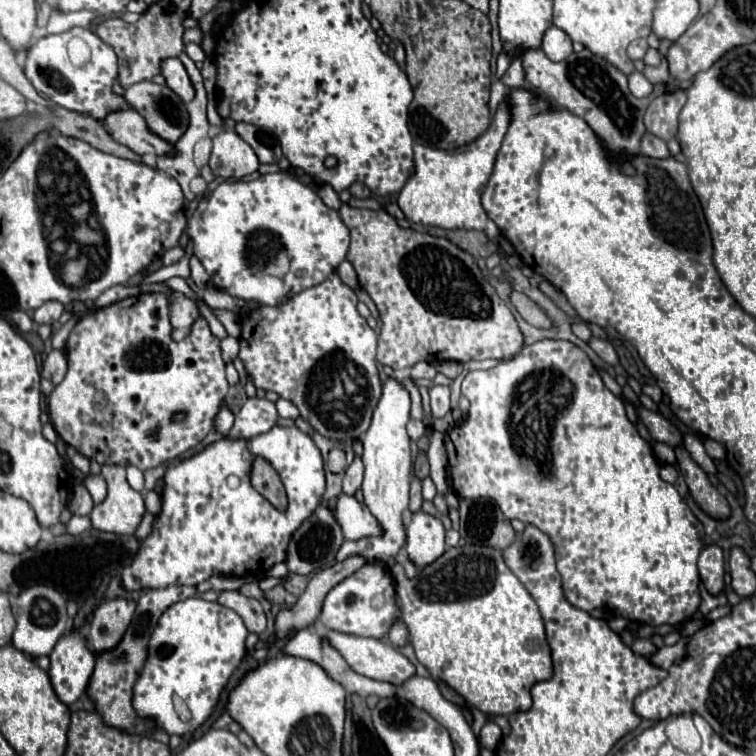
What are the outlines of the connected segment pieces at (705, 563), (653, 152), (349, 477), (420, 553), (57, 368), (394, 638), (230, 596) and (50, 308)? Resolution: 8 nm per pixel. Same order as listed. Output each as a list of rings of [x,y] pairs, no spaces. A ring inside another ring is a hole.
[[[710,545],[700,553],[698,571],[710,595],[720,595],[724,591],[724,555],[720,547]]]
[[[644,133],[642,143],[640,143],[640,153],[648,155],[648,157],[658,157],[658,159],[670,157],[666,141],[660,137],[652,137],[652,133]]]
[[[354,457],[354,461],[348,465],[346,469],[346,477],[344,477],[344,493],[354,495],[360,485],[362,485],[362,477],[364,477],[364,465],[360,457]]]
[[[416,511],[406,527],[408,543],[406,553],[416,567],[426,567],[436,561],[444,551],[444,525],[438,517],[424,511]]]
[[[52,349],[42,365],[42,393],[50,395],[52,389],[64,379],[66,375],[66,357],[64,351]]]
[[[402,619],[394,621],[392,623],[392,629],[388,631],[388,641],[394,645],[394,647],[404,647],[408,643],[408,629],[406,625],[402,623]]]
[[[222,591],[218,597],[218,603],[234,609],[242,617],[248,631],[262,633],[266,629],[266,615],[264,615],[264,609],[258,599],[244,597],[238,591]]]
[[[48,301],[48,303],[44,303],[42,307],[38,307],[38,309],[34,311],[34,321],[36,321],[38,325],[40,325],[40,323],[52,325],[54,321],[58,321],[58,317],[62,315],[62,311],[64,311],[62,303],[58,303],[58,301]]]

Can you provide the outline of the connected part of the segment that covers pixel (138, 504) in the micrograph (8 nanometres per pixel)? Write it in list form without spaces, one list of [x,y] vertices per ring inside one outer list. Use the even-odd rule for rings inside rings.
[[[102,465],[104,469],[104,479],[108,483],[108,497],[104,499],[104,503],[96,505],[90,513],[92,517],[92,527],[100,529],[100,531],[108,531],[108,533],[116,533],[116,535],[134,535],[134,531],[138,529],[146,507],[144,507],[144,497],[142,493],[134,491],[128,481],[126,481],[126,469],[122,465]]]

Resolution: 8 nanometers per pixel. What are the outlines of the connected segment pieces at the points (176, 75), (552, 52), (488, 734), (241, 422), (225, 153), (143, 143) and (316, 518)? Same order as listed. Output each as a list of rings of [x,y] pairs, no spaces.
[[[170,57],[170,59],[164,59],[160,63],[160,73],[162,77],[166,79],[166,85],[184,101],[192,101],[194,97],[194,89],[192,89],[192,83],[188,79],[188,73],[184,69],[184,65],[180,63],[180,59],[176,57]]]
[[[552,25],[542,37],[542,51],[550,61],[564,61],[572,53],[572,41],[562,29]]]
[[[486,723],[482,727],[482,731],[480,731],[480,743],[482,743],[482,747],[494,751],[498,747],[500,739],[502,739],[502,731],[500,731],[500,727],[496,723]]]
[[[250,397],[236,415],[232,429],[226,433],[226,439],[252,439],[260,433],[270,431],[276,425],[276,421],[278,411],[274,403],[270,403],[268,399]]]
[[[220,131],[214,139],[212,155],[210,155],[210,169],[218,177],[246,177],[258,169],[258,157],[254,155],[252,147],[238,137],[234,131]]]
[[[134,109],[112,111],[102,119],[102,125],[114,141],[140,153],[142,163],[148,167],[156,168],[158,155],[174,155],[172,145],[150,133],[144,117],[140,117]]]
[[[322,501],[316,511],[312,513],[312,517],[308,521],[304,521],[296,533],[292,535],[290,543],[288,543],[288,553],[286,553],[286,565],[288,565],[288,571],[290,573],[298,573],[298,575],[308,575],[308,573],[314,573],[322,567],[330,567],[336,563],[336,553],[340,549],[344,541],[344,535],[342,535],[342,529],[338,525],[338,521],[334,519],[332,511],[326,507],[326,503]]]

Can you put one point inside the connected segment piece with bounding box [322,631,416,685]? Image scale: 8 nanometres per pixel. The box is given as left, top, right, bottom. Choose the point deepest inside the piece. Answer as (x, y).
(371, 657)

